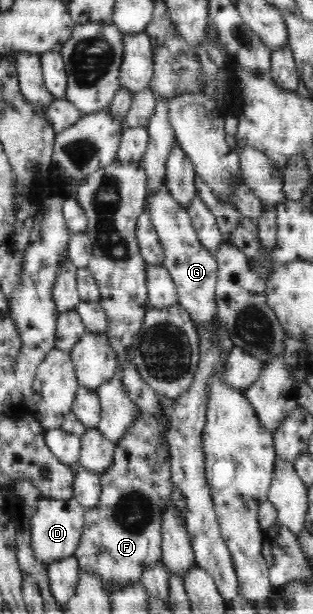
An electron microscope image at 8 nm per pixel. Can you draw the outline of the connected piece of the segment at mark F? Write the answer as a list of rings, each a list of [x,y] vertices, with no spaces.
[[[140,413],[132,421],[132,427],[124,433],[124,440],[114,446],[114,463],[110,469],[100,474],[100,501],[85,509],[84,529],[75,558],[81,571],[95,573],[103,584],[108,596],[116,587],[141,583],[142,575],[148,567],[162,559],[162,515],[171,493],[171,455],[169,445],[162,431],[162,423],[154,416]]]

